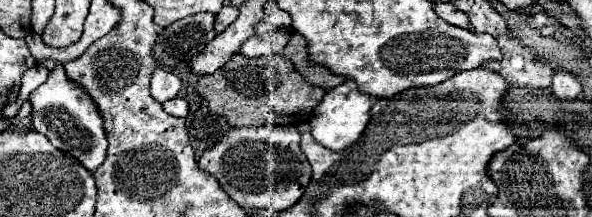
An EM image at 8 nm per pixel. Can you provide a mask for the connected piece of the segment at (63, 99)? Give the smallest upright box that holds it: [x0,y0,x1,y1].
[29,65,107,171]

